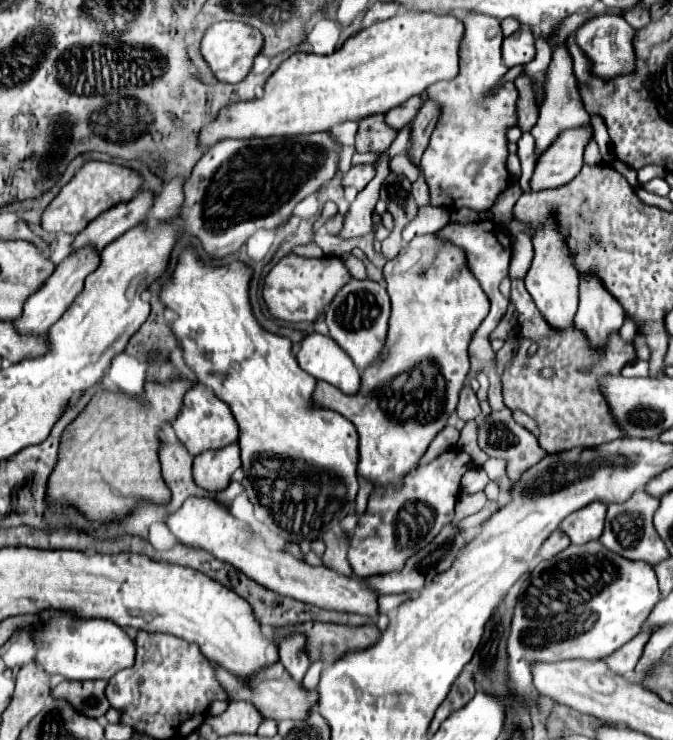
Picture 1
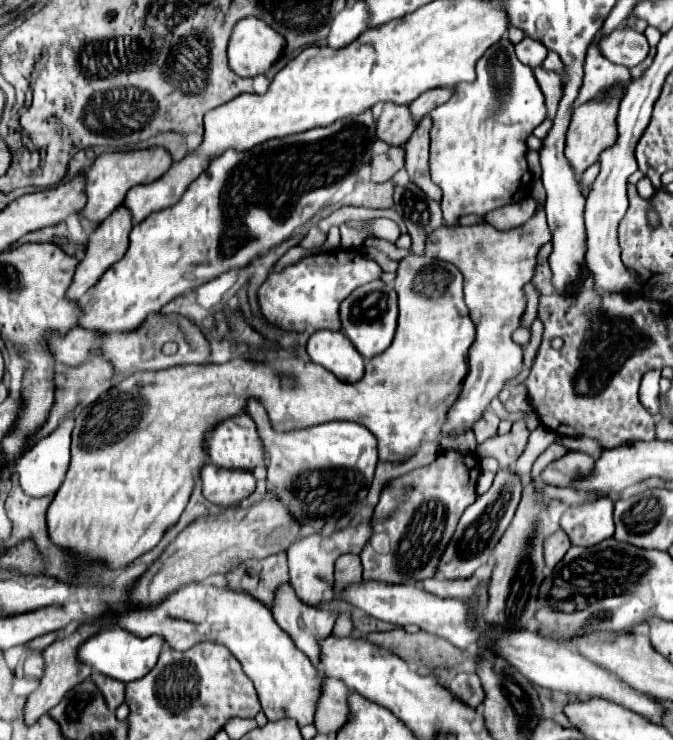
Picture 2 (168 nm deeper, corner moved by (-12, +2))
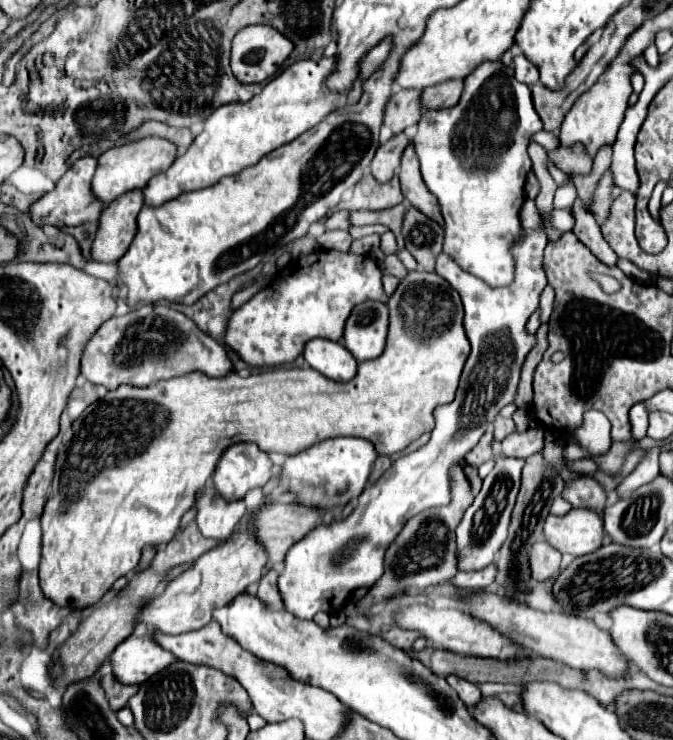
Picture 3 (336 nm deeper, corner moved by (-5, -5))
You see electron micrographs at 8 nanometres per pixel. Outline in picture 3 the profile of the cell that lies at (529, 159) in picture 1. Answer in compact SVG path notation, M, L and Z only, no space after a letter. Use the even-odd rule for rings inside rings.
M539 130L537 134L533 134L533 142L541 144L547 152L553 152L555 148L559 148L559 138L553 132L547 132L547 130Z

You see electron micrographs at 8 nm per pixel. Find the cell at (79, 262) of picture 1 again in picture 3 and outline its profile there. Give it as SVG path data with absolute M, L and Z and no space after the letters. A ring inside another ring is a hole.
M141 190L127 192L103 208L91 246L91 258L95 262L117 262L123 256L135 236L135 220L141 208Z

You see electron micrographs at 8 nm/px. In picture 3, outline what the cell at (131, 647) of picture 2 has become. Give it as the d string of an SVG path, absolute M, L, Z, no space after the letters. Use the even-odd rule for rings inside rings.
M129 636L109 656L111 672L121 684L141 684L173 662L173 654L155 644L149 636Z

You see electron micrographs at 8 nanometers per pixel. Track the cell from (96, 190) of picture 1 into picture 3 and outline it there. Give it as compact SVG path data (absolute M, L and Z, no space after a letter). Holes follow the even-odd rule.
M157 136L143 138L143 140L137 140L137 142L119 146L119 148L111 148L97 158L97 170L95 170L95 176L91 180L91 192L95 194L95 198L99 198L107 206L115 198L119 198L121 194L145 188L145 184L155 174L165 172L173 164L175 152L177 152L175 144L171 144L169 140L157 138Z

